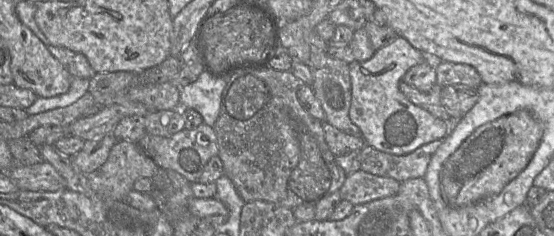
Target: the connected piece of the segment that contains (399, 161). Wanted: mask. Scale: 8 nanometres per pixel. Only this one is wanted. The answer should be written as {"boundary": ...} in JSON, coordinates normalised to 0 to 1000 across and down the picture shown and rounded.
{"boundary":[[[791,589],[762,614],[733,657],[708,657],[659,614],[650,648],[652,720],[729,771],[736,758],[767,746],[782,648],[796,614],[800,589]]]}

